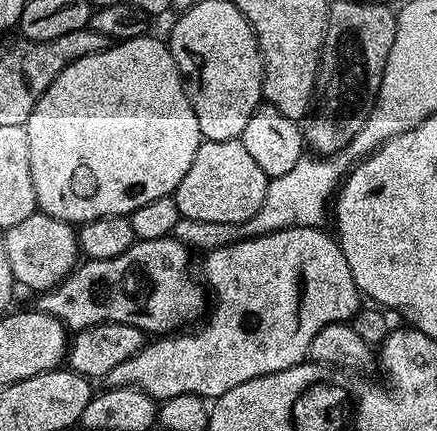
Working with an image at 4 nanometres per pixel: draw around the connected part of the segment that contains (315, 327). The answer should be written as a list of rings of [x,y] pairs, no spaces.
[[[291,227],[208,250],[204,254],[204,284],[211,294],[211,308],[203,324],[197,327],[202,329],[194,328],[150,340],[135,355],[131,355],[131,359],[123,359],[119,367],[113,368],[104,377],[104,384],[111,389],[135,387],[151,395],[158,403],[184,393],[216,399],[231,391],[231,387],[247,383],[247,379],[300,365],[308,358],[311,339],[315,339],[323,327],[336,321],[352,322],[363,305],[363,294],[357,289],[351,267],[347,267],[347,259],[337,244],[336,236],[329,234],[328,237],[325,231],[321,227]]]

